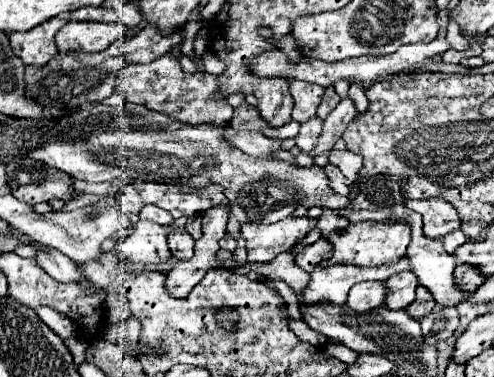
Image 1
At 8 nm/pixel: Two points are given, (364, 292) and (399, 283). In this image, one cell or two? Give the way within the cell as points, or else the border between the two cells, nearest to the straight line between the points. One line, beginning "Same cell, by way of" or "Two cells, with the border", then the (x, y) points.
Two cells, with the border (384, 305), (386, 294), (388, 293), (388, 291), (385, 289), (385, 282)

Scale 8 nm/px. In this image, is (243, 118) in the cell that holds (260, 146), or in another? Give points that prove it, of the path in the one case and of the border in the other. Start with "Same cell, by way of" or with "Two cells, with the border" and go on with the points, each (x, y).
Two cells, with the border (229, 125), (232, 128), (234, 128), (234, 130), (260, 131)

